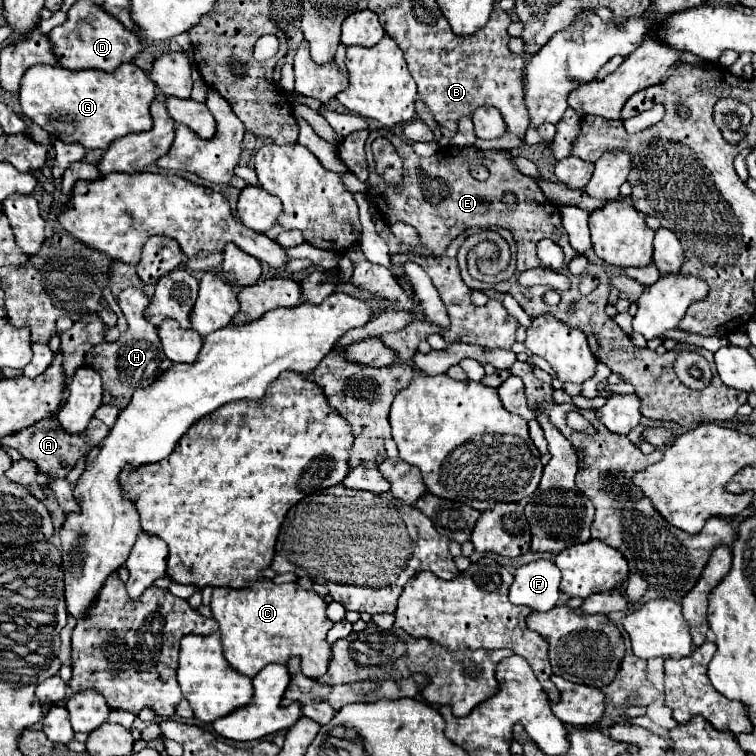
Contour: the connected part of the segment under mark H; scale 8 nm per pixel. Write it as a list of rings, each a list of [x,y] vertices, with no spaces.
[[[124,289],[118,295],[118,305],[128,321],[128,331],[120,335],[116,343],[100,343],[86,353],[86,365],[96,369],[104,383],[104,403],[116,405],[124,409],[130,403],[132,393],[138,387],[148,387],[162,373],[166,355],[162,353],[162,345],[158,341],[156,327],[144,319],[144,309],[148,305],[148,297],[140,289]]]

